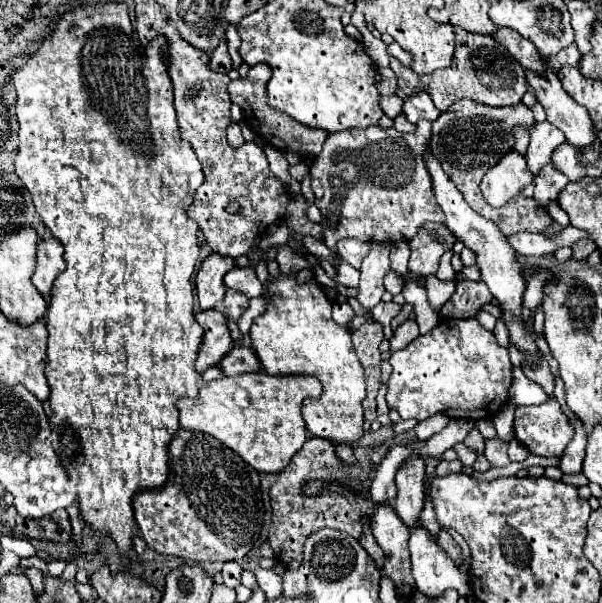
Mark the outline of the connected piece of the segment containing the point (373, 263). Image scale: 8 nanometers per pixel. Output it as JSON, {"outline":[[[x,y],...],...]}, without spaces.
{"outline":[[[371,244],[371,250],[361,266],[361,280],[359,280],[359,294],[357,300],[365,308],[365,314],[357,314],[349,322],[349,332],[369,322],[371,310],[375,304],[381,302],[381,296],[385,292],[383,288],[383,276],[391,270],[389,260],[389,244]]]}

